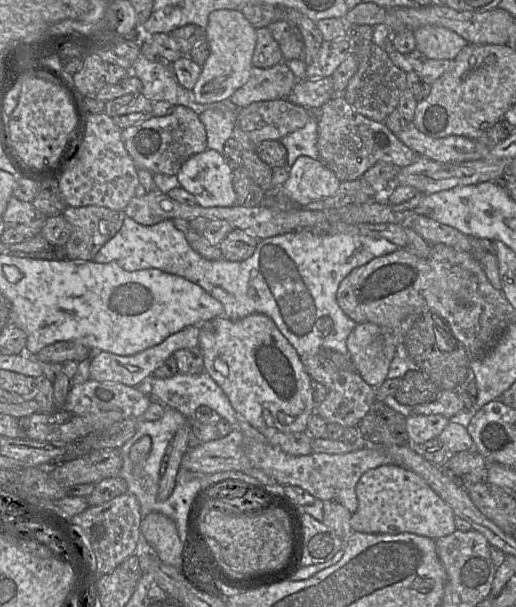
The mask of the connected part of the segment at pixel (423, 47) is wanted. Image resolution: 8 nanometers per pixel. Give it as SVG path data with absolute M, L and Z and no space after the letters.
M422 26L414 29L413 33L416 49L427 59L454 60L468 44L460 35L441 26Z

